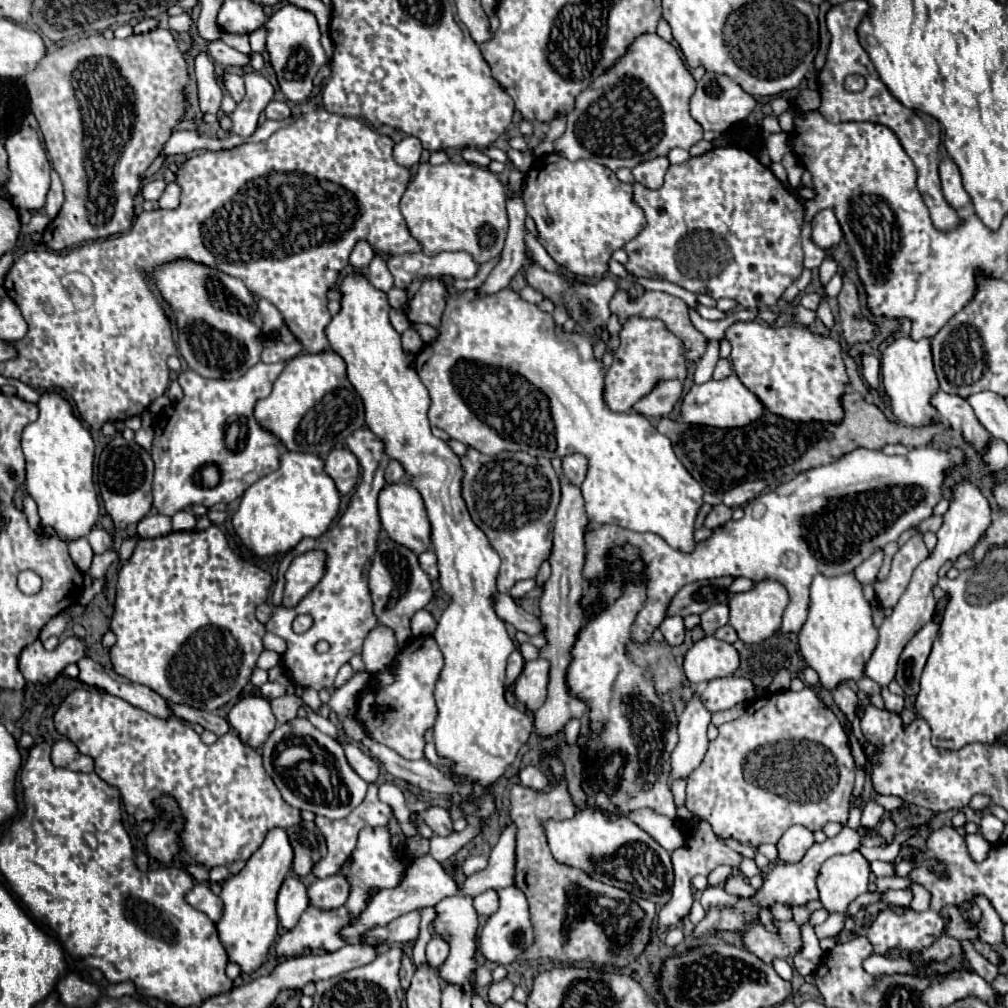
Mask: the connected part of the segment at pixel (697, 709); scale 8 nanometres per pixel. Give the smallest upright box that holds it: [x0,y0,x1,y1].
[671,695,711,779]

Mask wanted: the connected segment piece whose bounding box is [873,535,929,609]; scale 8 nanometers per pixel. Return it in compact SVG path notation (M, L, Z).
M915 535L907 541L907 545L903 545L895 555L893 555L893 561L891 561L891 571L887 575L885 581L875 581L873 587L875 587L875 595L879 599L879 603L883 607L895 607L895 603L899 601L899 597L905 593L909 581L911 581L911 575L913 575L913 569L925 561L929 557L929 551L927 547L923 545L923 537L921 535Z

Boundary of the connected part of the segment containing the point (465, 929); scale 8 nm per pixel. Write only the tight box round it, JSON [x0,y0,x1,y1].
[433,897,479,993]

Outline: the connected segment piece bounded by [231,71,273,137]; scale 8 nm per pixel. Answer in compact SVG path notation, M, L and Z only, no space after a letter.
M257 71L245 73L243 81L245 81L245 97L237 105L237 109L231 113L231 121L233 121L231 131L241 137L251 137L257 129L261 111L273 99L273 87Z

